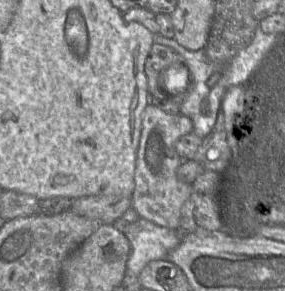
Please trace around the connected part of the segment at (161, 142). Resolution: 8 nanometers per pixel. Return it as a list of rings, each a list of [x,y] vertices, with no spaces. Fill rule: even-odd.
[[[151,102],[142,113],[142,131],[137,150],[135,167],[135,189],[131,207],[139,217],[156,225],[177,230],[180,227],[181,207],[194,192],[192,184],[178,179],[177,169],[183,158],[175,150],[176,141],[192,133],[193,122],[182,114],[168,114]]]

